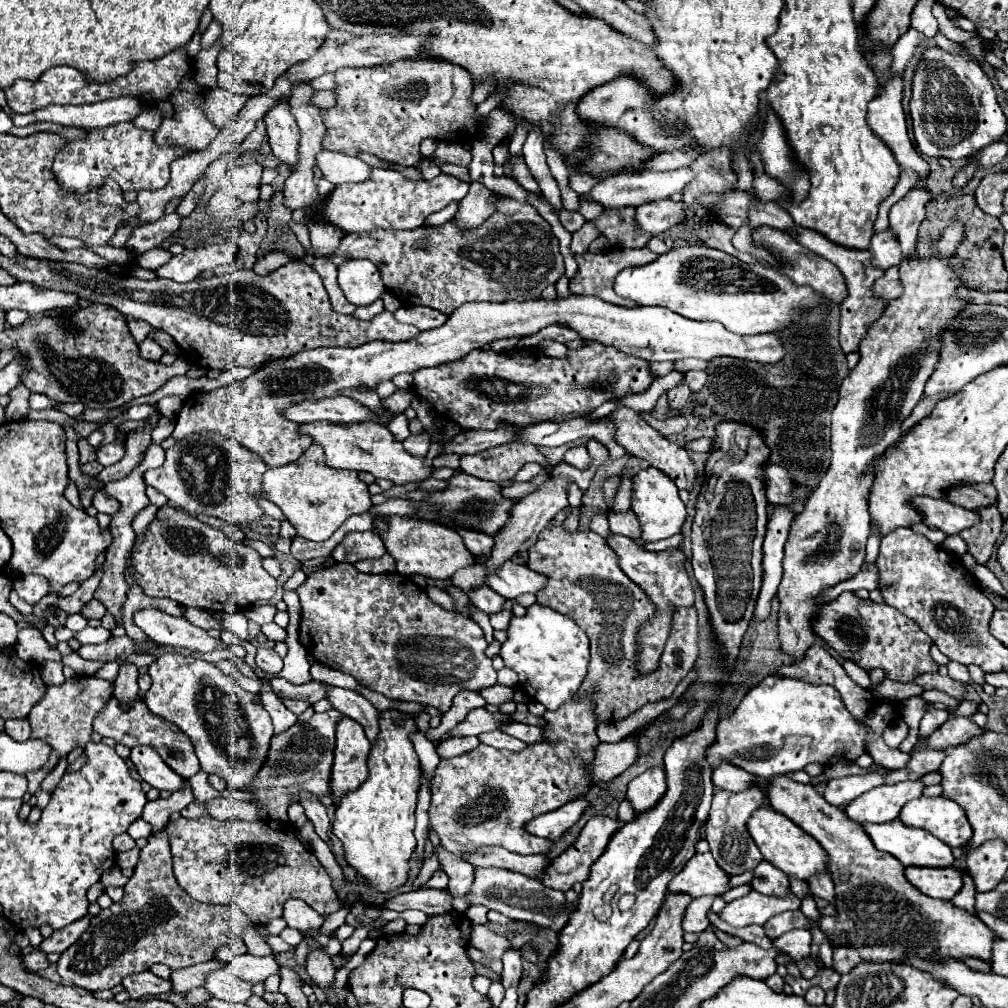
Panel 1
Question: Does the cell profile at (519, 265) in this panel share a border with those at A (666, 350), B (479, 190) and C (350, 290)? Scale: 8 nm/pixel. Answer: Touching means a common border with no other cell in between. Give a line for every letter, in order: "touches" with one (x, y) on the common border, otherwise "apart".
A: touches (491, 301)
B: touches (476, 225)
C: touches (373, 263)

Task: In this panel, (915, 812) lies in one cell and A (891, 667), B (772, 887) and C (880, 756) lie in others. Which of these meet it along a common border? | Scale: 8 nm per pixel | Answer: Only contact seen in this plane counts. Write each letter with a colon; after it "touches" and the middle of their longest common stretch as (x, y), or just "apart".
A: apart
B: apart
C: apart

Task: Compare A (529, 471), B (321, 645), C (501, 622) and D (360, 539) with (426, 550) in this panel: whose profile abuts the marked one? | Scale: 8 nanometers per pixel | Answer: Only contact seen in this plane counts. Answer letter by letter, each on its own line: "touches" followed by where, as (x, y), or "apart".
A: apart
B: touches (402, 574)
C: apart
D: touches (383, 543)

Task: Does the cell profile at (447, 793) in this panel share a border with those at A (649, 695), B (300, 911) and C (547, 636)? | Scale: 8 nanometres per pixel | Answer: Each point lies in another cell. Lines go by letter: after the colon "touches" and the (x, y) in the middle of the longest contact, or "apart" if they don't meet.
A: touches (592, 709)
B: apart
C: touches (559, 706)

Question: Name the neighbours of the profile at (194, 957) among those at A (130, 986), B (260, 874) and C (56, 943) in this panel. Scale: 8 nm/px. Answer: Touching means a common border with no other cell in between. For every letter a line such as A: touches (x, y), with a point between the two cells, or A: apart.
A: touches (133, 974)
B: touches (189, 894)
C: touches (79, 936)

